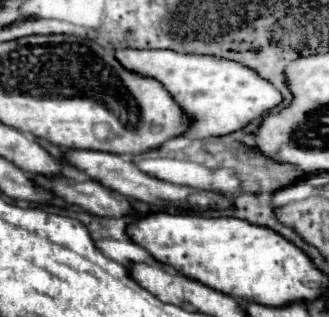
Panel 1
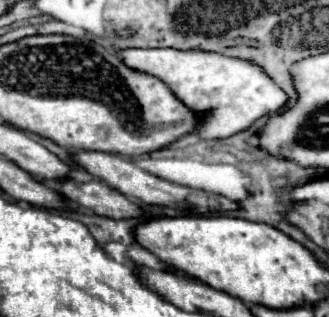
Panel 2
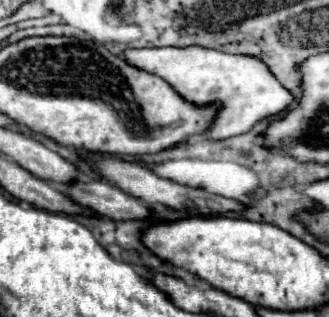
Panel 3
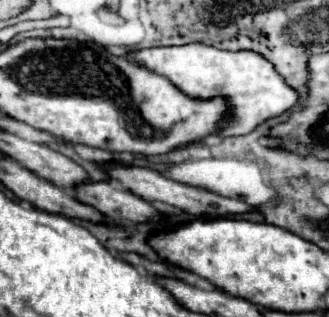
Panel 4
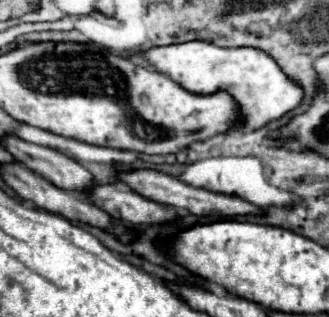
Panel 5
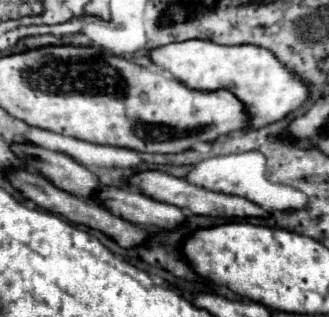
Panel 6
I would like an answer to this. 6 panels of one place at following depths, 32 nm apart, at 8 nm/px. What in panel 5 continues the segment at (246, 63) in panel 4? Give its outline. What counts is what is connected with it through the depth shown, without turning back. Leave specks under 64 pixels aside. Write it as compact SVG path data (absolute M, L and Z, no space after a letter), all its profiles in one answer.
M196 40L150 48L140 52L140 56L146 58L148 66L168 74L182 88L188 88L188 92L200 92L200 96L210 96L212 92L232 92L232 96L236 96L236 104L244 108L244 128L236 128L236 132L258 130L266 122L294 110L304 96L302 88L288 80L270 56L254 48L218 48Z

